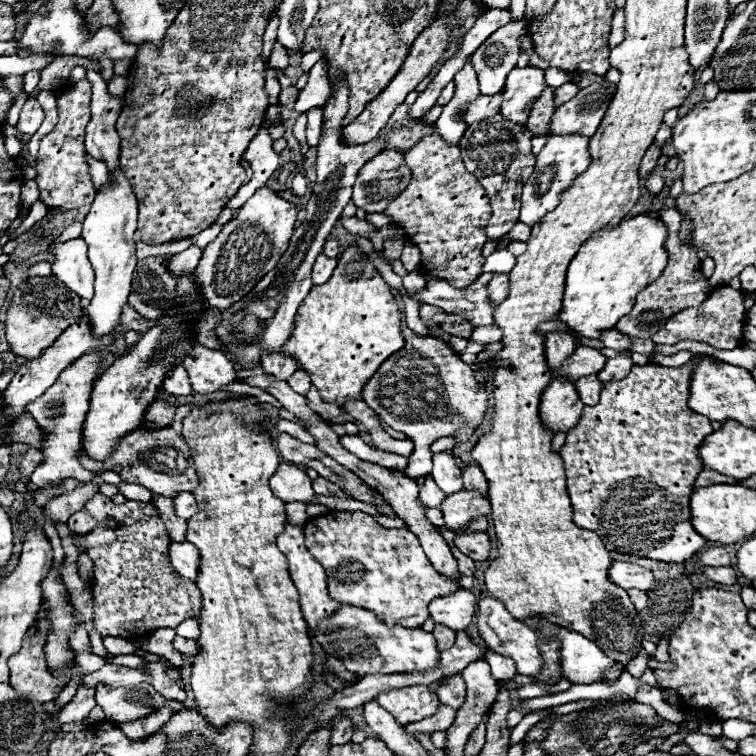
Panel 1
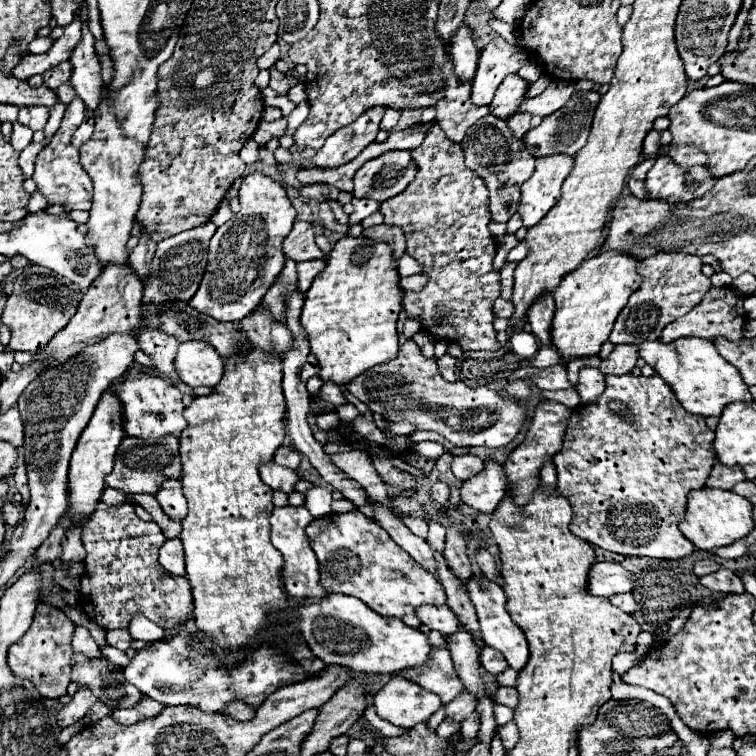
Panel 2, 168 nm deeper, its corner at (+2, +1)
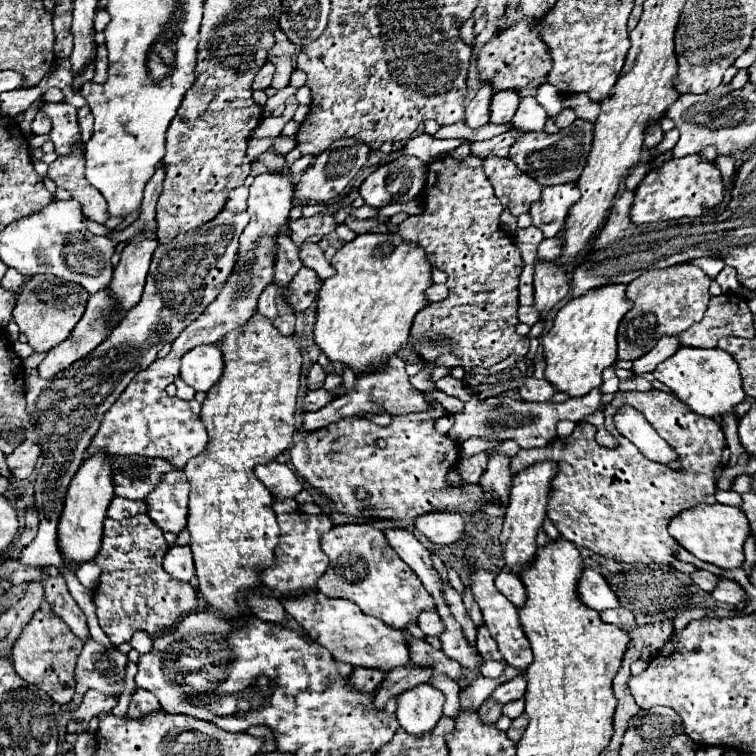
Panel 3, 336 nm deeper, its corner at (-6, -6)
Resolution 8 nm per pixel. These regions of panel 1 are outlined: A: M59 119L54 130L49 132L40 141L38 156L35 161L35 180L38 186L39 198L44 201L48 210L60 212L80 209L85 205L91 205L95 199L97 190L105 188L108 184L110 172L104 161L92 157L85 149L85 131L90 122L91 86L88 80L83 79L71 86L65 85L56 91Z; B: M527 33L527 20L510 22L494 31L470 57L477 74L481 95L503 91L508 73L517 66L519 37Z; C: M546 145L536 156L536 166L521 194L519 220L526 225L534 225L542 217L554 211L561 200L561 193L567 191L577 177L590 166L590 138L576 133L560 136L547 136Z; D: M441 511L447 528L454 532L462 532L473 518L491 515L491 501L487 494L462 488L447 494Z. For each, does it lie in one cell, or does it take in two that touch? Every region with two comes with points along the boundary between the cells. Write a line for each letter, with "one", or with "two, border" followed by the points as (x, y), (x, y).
A: two, border (86, 152), (84, 155), (85, 162), (90, 179), (96, 190)
B: one
C: one
D: one

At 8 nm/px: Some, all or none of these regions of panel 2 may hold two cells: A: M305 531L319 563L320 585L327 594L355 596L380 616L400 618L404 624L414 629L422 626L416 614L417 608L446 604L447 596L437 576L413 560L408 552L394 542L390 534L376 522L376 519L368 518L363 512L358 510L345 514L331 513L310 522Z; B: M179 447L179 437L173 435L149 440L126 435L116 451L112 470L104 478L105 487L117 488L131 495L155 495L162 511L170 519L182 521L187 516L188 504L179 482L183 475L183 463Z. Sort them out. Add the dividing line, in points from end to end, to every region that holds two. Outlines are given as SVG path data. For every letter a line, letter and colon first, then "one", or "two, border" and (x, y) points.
A: one
B: two, border (178, 481), (172, 478), (167, 479), (159, 487), (155, 495)

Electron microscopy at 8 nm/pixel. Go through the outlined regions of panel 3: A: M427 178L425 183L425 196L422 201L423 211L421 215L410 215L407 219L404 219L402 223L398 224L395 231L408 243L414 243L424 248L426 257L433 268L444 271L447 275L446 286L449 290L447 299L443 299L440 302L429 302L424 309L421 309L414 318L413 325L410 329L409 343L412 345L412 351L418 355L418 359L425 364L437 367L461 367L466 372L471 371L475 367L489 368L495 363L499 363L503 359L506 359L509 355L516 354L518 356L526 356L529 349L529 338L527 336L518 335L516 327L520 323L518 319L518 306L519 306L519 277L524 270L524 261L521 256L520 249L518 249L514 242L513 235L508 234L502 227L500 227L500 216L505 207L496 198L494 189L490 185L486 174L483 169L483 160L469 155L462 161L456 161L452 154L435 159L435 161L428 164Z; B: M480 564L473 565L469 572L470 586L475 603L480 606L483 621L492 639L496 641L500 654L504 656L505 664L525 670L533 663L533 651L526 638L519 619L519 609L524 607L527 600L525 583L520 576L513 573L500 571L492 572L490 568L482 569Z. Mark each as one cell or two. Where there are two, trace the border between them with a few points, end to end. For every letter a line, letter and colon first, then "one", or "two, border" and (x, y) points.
A: one
B: two, border (497, 573), (494, 580), (495, 586), (518, 609)

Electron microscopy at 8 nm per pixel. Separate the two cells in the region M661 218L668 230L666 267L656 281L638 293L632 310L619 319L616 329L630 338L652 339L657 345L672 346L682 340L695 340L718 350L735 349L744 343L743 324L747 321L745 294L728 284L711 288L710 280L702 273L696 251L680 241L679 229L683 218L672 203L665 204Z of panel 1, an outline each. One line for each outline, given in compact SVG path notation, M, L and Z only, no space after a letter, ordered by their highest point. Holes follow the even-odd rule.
M667 202L661 212L661 218L668 230L665 242L668 261L662 275L638 293L630 313L623 315L616 325L618 332L630 338L650 340L659 329L662 329L666 321L669 321L670 317L679 311L700 305L709 297L712 290L710 280L702 273L701 261L696 251L690 245L680 241L679 229L683 218L678 209Z
M730 285L713 288L709 297L696 307L679 311L651 337L657 345L675 345L682 340L707 343L718 350L731 350L744 343L743 324L746 323L745 294Z

